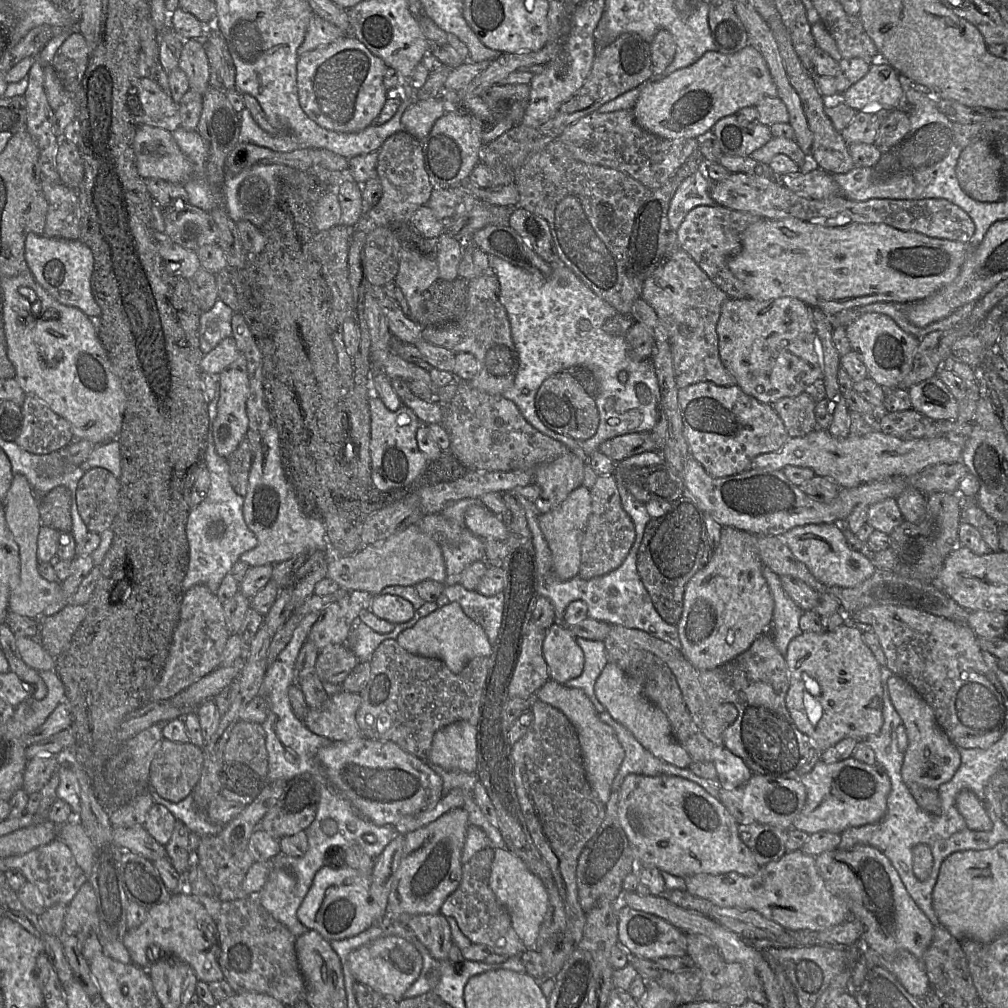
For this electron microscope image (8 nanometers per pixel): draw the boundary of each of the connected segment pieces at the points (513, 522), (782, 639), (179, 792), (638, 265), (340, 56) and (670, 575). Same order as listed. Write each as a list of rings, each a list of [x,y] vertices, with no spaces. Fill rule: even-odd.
[[[503,493],[506,509],[501,516],[508,530],[504,540],[505,557],[501,567],[506,573],[504,592],[503,621],[498,639],[493,644],[489,657],[489,672],[486,677],[476,724],[477,776],[496,809],[499,818],[499,831],[506,849],[523,860],[528,869],[543,880],[553,880],[546,860],[535,846],[518,801],[514,777],[514,766],[508,730],[503,724],[503,709],[507,702],[509,684],[513,677],[521,652],[523,636],[532,618],[538,598],[537,570],[533,536],[528,527],[525,511],[516,497]]]
[[[763,565],[762,573],[774,600],[770,635],[777,649],[784,657],[789,642],[802,633],[799,627],[799,619],[803,611],[786,594],[782,587],[780,576],[777,573],[774,573],[765,565]]]
[[[163,738],[150,763],[150,785],[162,798],[179,802],[186,798],[198,783],[202,766],[202,748],[189,741],[182,743]]]
[[[699,150],[694,152],[663,185],[651,192],[636,215],[629,241],[626,271],[642,282],[680,248],[676,232],[668,221],[669,203],[682,181],[698,170],[701,160]]]
[[[347,34],[339,40],[302,54],[297,62],[297,87],[302,109],[325,129],[354,133],[373,124],[388,91],[384,76],[388,66],[358,38]]]
[[[684,486],[684,495],[678,500],[675,500],[670,503],[671,503],[670,510],[665,515],[658,518],[651,518],[649,522],[647,523],[640,547],[638,549],[636,566],[637,566],[637,571],[640,576],[640,579],[646,591],[648,592],[651,598],[651,601],[653,603],[653,606],[658,612],[658,614],[661,616],[661,618],[665,622],[669,624],[677,625],[683,611],[684,591],[685,591],[686,584],[700,569],[702,569],[709,562],[713,549],[709,545],[709,541],[708,541],[708,536],[707,536],[706,526],[704,521],[705,514],[698,508],[694,500],[688,494],[686,494],[685,486]]]

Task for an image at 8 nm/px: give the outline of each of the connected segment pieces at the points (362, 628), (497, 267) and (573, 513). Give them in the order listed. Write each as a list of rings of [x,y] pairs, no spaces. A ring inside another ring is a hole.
[[[412,618],[406,622],[394,624],[391,632],[379,634],[356,619],[352,623],[351,630],[345,642],[360,662],[370,662],[371,657],[381,642],[387,639],[396,640],[397,636],[405,629],[414,626]]]
[[[495,256],[488,257],[490,266],[496,272],[499,281],[499,299],[505,307],[511,327],[511,336],[514,345],[518,351],[520,366],[513,385],[505,390],[502,395],[515,403],[526,421],[542,434],[557,440],[566,445],[572,452],[576,453],[586,461],[595,452],[599,450],[600,445],[611,438],[633,432],[634,427],[641,421],[641,415],[638,410],[629,409],[623,413],[605,410],[605,405],[613,397],[613,391],[616,389],[616,380],[618,374],[627,367],[630,349],[625,340],[627,330],[635,322],[632,316],[626,316],[616,311],[611,305],[597,296],[568,266],[563,262],[550,264],[552,274],[549,278],[534,276],[533,274],[516,267],[505,260]],[[588,320],[590,329],[587,332],[580,331],[578,322]],[[606,320],[612,320],[619,325],[619,331],[615,335],[609,335],[603,331],[603,324]],[[573,368],[586,368],[594,376],[597,382],[597,394],[595,403],[598,410],[601,410],[599,416],[599,426],[593,437],[585,441],[577,441],[569,436],[558,434],[547,428],[539,419],[535,408],[535,397],[541,384],[550,376]],[[523,389],[528,389],[528,394],[523,394]]]
[[[581,485],[574,489],[559,506],[548,513],[541,514],[539,517],[539,527],[551,551],[553,568],[562,580],[569,580],[579,575],[581,543],[590,513],[590,490]]]

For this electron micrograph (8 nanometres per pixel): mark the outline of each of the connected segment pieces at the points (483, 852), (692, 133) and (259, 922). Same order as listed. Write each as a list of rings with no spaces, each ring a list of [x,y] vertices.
[[[486,847],[477,851],[463,865],[460,883],[446,898],[440,913],[445,917],[453,917],[471,943],[485,945],[492,953],[511,958],[521,955],[527,949],[512,926],[509,912],[490,888],[489,879],[493,858],[494,850]]]
[[[748,45],[734,54],[708,51],[688,67],[676,70],[662,79],[649,80],[643,85],[631,110],[637,124],[657,136],[668,139],[697,138],[701,140],[711,132],[721,118],[732,115],[742,108],[756,106],[763,98],[776,97],[777,94],[777,86],[763,55]]]
[[[256,896],[222,902],[215,921],[220,944],[219,966],[236,993],[270,995],[285,1006],[304,1001],[305,981],[299,968],[296,937],[277,921]]]

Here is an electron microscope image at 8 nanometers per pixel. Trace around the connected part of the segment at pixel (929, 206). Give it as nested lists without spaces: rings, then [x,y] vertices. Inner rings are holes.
[[[741,172],[730,173],[723,180],[711,181],[709,196],[717,204],[765,219],[793,217],[804,221],[824,223],[827,226],[883,223],[902,231],[914,231],[929,237],[966,244],[970,242],[975,232],[974,222],[963,209],[940,198],[917,200],[873,198],[866,201],[855,201],[839,194],[815,200],[789,190],[777,179],[751,176]]]

